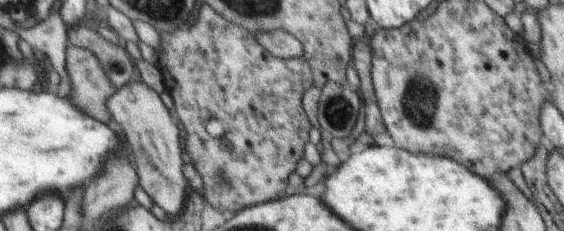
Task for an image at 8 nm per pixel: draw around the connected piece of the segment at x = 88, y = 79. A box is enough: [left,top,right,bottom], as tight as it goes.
[66,45,115,123]

